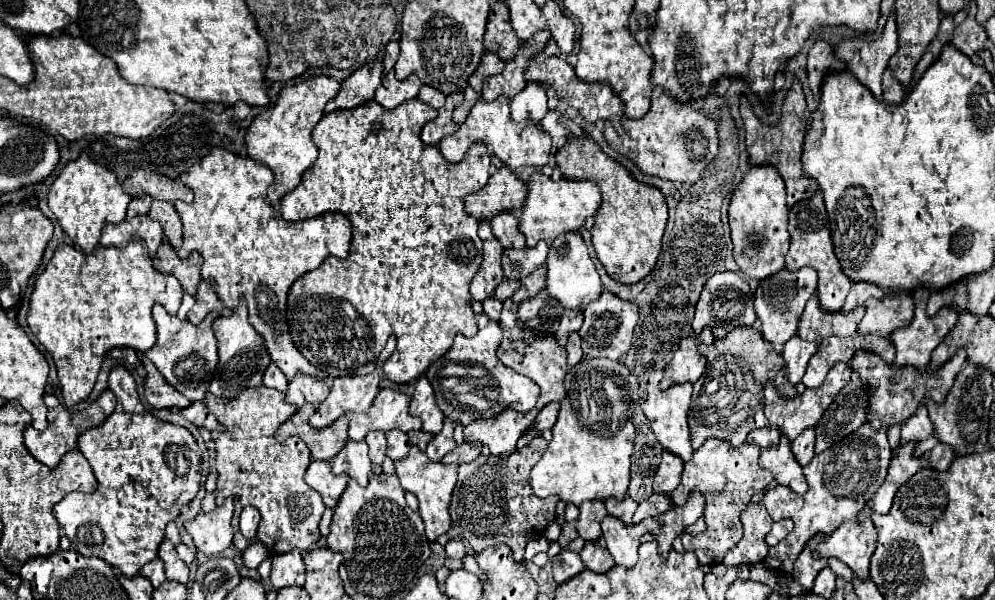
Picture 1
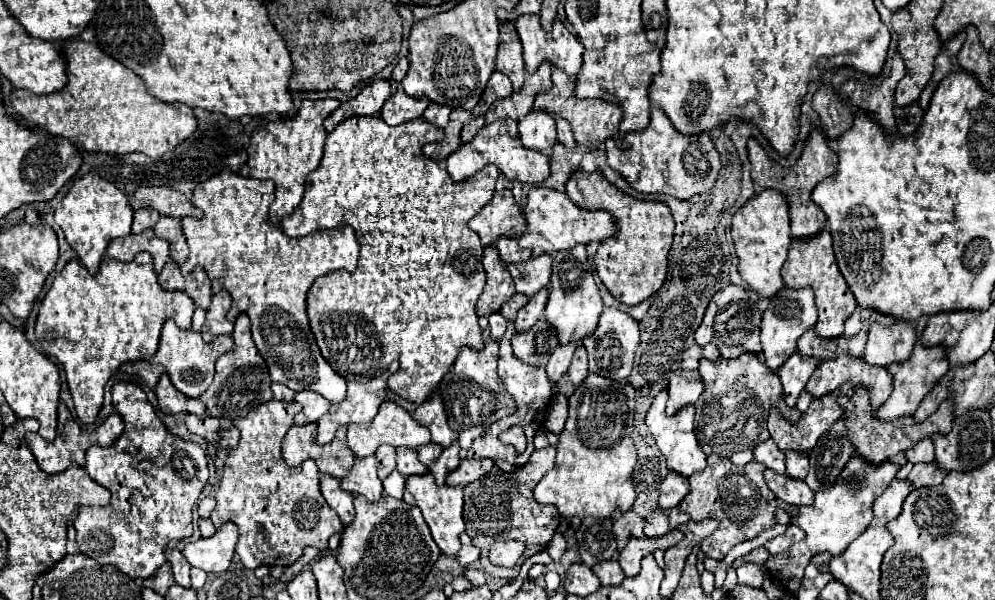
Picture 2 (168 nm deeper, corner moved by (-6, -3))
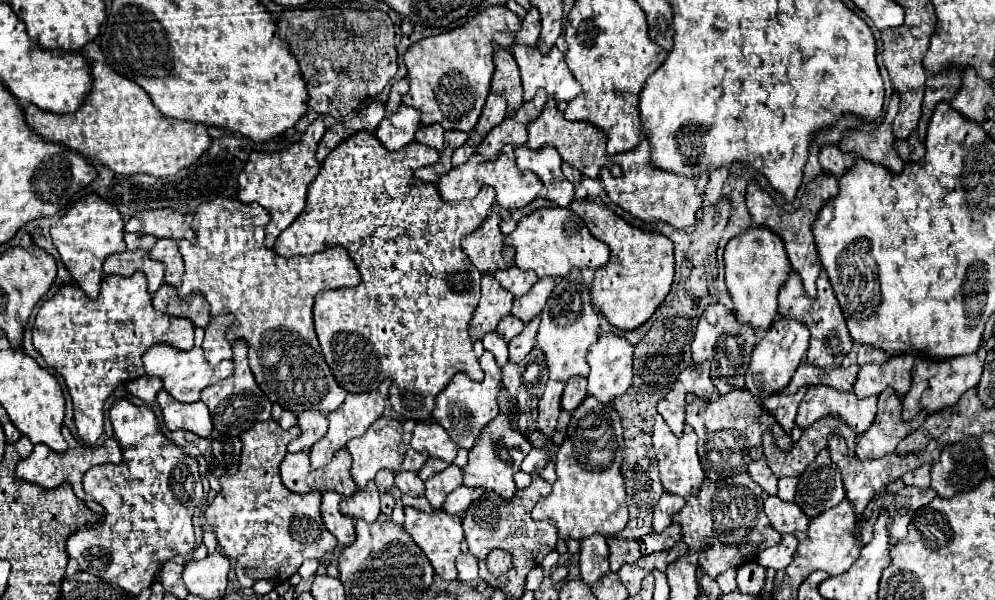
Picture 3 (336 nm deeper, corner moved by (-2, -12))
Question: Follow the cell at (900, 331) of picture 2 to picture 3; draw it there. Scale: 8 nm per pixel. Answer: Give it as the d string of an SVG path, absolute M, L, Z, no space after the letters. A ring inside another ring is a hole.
M897 354L887 358L883 364L869 362L861 366L855 394L865 398L871 394L881 394L887 386L891 386L897 394L905 396L911 386L911 368L913 368L913 354Z

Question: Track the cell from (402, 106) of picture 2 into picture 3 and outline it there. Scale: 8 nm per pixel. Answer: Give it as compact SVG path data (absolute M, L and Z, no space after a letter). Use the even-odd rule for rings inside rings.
M399 104L395 114L385 116L381 120L381 124L375 130L375 136L383 142L385 148L399 150L415 138L415 132L419 130L419 126L421 126L419 112L415 108Z

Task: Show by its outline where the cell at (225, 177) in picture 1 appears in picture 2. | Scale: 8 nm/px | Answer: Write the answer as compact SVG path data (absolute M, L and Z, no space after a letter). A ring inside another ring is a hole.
M229 169L201 183L199 189L193 191L191 203L203 211L203 219L193 219L193 217L183 219L183 235L189 245L189 259L181 267L181 273L189 275L197 265L201 265L207 277L211 279L213 293L221 291L223 287L233 297L229 321L235 321L239 313L249 315L253 343L259 349L261 357L265 359L273 383L283 383L293 391L309 389L323 395L331 403L339 403L341 399L345 399L347 381L329 367L329 363L323 359L317 347L307 317L307 291L311 289L313 281L321 275L333 273L337 269L347 269L353 273L359 257L359 243L355 239L353 227L317 231L309 237L299 237L299 239L287 237L281 229L277 229L269 221L269 205L273 201L273 191L275 189L271 181L241 177Z

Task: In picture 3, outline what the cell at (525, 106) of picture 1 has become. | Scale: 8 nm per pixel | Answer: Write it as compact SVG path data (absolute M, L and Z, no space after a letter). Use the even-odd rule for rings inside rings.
M549 144L541 146L539 150L531 150L527 146L515 146L515 158L521 170L531 170L541 178L541 182L547 188L545 196L551 202L565 208L573 200L575 196L573 184L563 176L561 156Z

